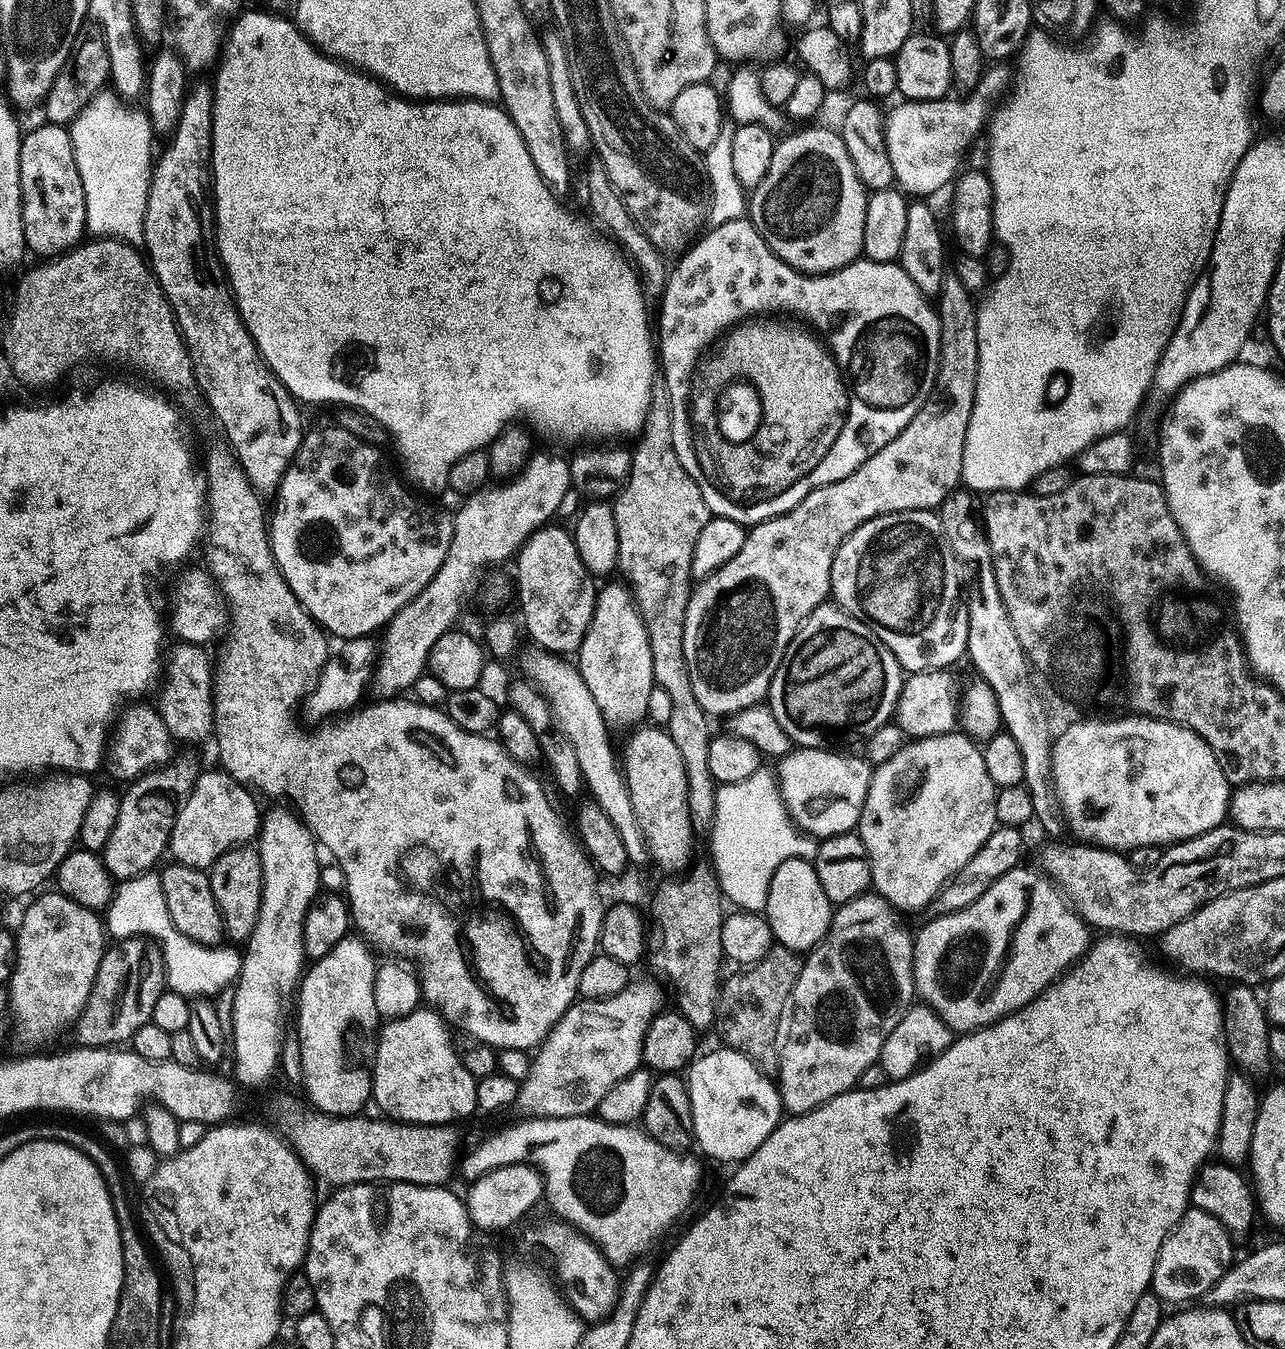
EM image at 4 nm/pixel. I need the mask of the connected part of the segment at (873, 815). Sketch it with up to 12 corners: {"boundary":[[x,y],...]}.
{"boundary":[[909,739],[872,768],[872,888],[926,908],[998,825],[981,745]]}

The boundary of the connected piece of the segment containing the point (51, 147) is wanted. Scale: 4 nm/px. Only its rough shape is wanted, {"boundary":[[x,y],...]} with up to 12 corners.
{"boundary":[[67,127],[20,141],[29,253],[55,258],[86,236]]}

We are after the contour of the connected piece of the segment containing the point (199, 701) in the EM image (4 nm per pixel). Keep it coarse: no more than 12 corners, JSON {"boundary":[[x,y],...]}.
{"boundary":[[168,652],[156,709],[173,739],[213,733],[212,660]]}

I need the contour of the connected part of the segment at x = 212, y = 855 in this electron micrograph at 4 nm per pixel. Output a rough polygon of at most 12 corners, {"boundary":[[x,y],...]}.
{"boundary":[[201,771],[167,846],[211,869],[259,833],[262,808],[227,772]]}

